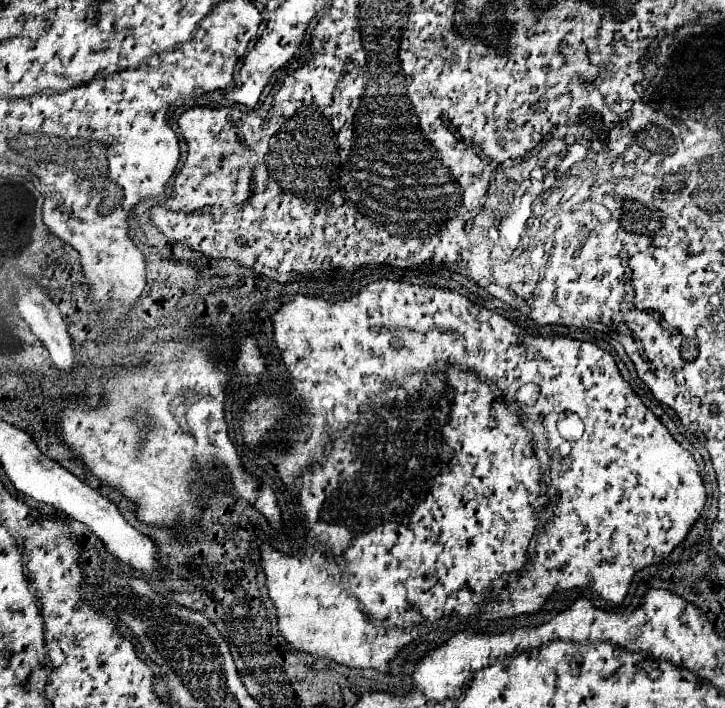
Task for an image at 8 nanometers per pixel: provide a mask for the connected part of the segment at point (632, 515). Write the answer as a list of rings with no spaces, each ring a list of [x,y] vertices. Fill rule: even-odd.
[[[380,279],[380,281],[368,283],[356,295],[352,295],[350,299],[344,299],[344,301],[328,301],[328,299],[314,297],[314,295],[296,295],[292,301],[284,303],[270,317],[270,321],[272,321],[272,331],[274,331],[274,343],[280,349],[282,361],[288,369],[288,381],[294,387],[292,395],[300,397],[300,407],[286,409],[282,405],[274,405],[274,401],[269,401],[267,395],[254,396],[244,405],[244,411],[242,411],[242,435],[244,435],[244,441],[250,449],[254,449],[258,455],[264,455],[276,467],[283,483],[284,481],[292,481],[292,483],[284,483],[286,487],[297,490],[299,483],[296,481],[302,475],[298,503],[302,507],[303,520],[308,519],[308,525],[310,525],[309,540],[311,539],[316,549],[328,557],[320,555],[318,551],[308,553],[308,555],[305,553],[297,556],[286,555],[286,553],[274,551],[270,545],[260,545],[260,565],[266,575],[268,595],[274,603],[276,617],[278,617],[278,629],[280,629],[282,637],[294,649],[306,651],[306,653],[314,655],[316,659],[332,659],[338,665],[360,667],[360,669],[372,667],[372,669],[388,673],[390,661],[396,657],[396,653],[404,645],[408,645],[412,641],[412,636],[430,633],[421,633],[419,629],[422,627],[419,625],[432,626],[432,631],[441,633],[442,637],[449,640],[456,632],[463,632],[466,629],[478,632],[480,630],[474,630],[474,627],[488,627],[491,619],[498,620],[504,619],[504,617],[538,613],[552,593],[560,593],[560,591],[574,589],[574,587],[592,587],[606,601],[620,605],[630,589],[634,575],[638,571],[642,571],[644,567],[668,557],[672,553],[672,549],[676,549],[686,539],[686,535],[690,533],[692,525],[698,521],[698,517],[706,505],[706,489],[704,489],[700,469],[698,469],[694,457],[678,441],[674,441],[674,437],[660,423],[660,419],[640,401],[640,397],[630,387],[630,383],[626,383],[622,379],[612,355],[590,342],[576,341],[570,337],[530,335],[524,329],[520,329],[516,323],[512,323],[510,319],[506,319],[498,313],[492,313],[476,303],[470,303],[470,301],[466,303],[464,295],[450,291],[446,287],[412,285],[406,281],[390,281],[390,279]],[[436,361],[450,361],[450,365],[466,365],[468,369],[474,369],[480,377],[484,377],[486,383],[496,385],[508,401],[514,401],[516,391],[526,383],[534,383],[538,387],[538,403],[542,407],[543,425],[550,442],[550,449],[556,450],[564,442],[569,442],[572,445],[570,455],[556,457],[552,463],[550,487],[560,489],[560,503],[550,505],[546,509],[548,521],[538,517],[538,513],[550,503],[550,499],[546,497],[546,491],[540,481],[540,461],[534,453],[534,449],[536,449],[534,435],[530,429],[526,429],[522,425],[526,421],[524,413],[516,407],[510,407],[504,399],[498,399],[492,393],[492,389],[488,389],[488,385],[484,381],[480,381],[480,377],[476,377],[476,373],[472,373],[468,369],[452,369],[452,373],[428,373],[426,367],[434,365]],[[566,415],[578,415],[586,425],[584,435],[576,441],[564,439],[558,431],[559,418],[562,417],[560,418],[562,421],[562,419],[566,419]],[[332,429],[344,429],[344,433],[336,433],[336,437],[332,437],[332,451],[330,451],[328,459],[324,459],[321,464],[316,463],[320,457],[320,455],[312,455],[312,453],[316,453],[316,445],[318,445],[316,439],[324,431],[332,431]],[[278,445],[282,445],[282,451],[276,449]],[[536,531],[540,531],[540,535],[536,539],[536,557],[528,565],[528,569],[524,569],[528,563],[528,545],[530,545],[532,537],[536,535]],[[334,559],[338,565],[342,565],[346,569],[346,572],[340,574],[340,567],[338,567],[338,577],[336,577],[336,569],[334,569],[336,567]]]

